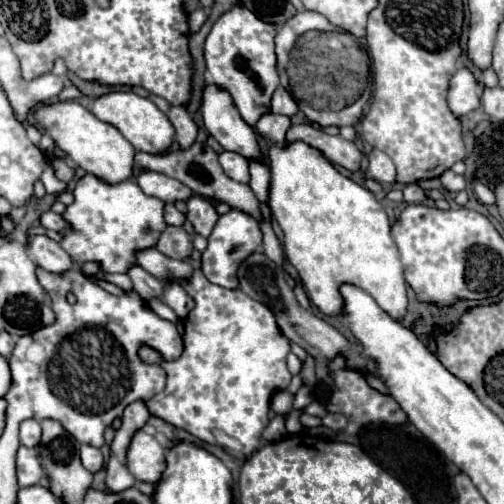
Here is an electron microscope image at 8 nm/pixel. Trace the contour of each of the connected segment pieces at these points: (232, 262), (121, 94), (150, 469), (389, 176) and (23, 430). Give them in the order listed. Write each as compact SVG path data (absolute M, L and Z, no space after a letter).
M232 209L218 219L212 235L208 237L208 247L202 253L202 273L214 285L220 285L224 289L238 289L240 281L236 281L236 269L260 247L262 247L262 231L258 221L242 211Z
M114 91L114 93L94 99L92 113L100 121L114 125L138 151L164 153L174 141L174 129L172 129L172 123L168 121L168 117L150 99L140 97L132 91Z
M138 431L128 447L128 469L144 483L158 483L166 469L164 447L148 433Z
M374 149L368 155L368 175L372 179L376 179L378 183L392 185L396 181L396 167L394 167L392 159L384 151Z
M34 419L22 421L22 425L20 425L20 443L24 447L36 447L40 443L40 435L42 435L42 429L40 429L38 421L34 421Z

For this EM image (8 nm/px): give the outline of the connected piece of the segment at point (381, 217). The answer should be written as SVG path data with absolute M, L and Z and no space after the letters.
M296 141L288 147L272 145L268 153L268 161L270 161L270 171L272 171L270 209L284 231L284 251L288 255L288 261L298 269L310 303L316 305L324 315L342 317L344 299L340 295L340 285L350 283L354 287L360 287L368 295L372 295L374 301L392 319L402 323L406 315L406 307L408 307L406 281L402 273L404 269L398 255L398 247L390 233L388 215L382 209L382 205L376 201L374 193L354 183L352 179L340 175L322 157L320 151L312 149L310 145L302 141Z

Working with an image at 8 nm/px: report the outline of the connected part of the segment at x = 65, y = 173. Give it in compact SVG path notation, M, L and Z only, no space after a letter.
M56 157L54 161L52 161L52 167L54 167L54 171L56 171L56 177L60 179L60 181L70 181L72 177L74 177L74 169L62 159L62 157Z

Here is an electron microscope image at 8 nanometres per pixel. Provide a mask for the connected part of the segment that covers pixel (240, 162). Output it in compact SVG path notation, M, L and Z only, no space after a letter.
M224 151L220 153L220 165L224 169L224 173L238 181L238 183L248 183L250 181L250 171L248 171L248 161L238 155L238 153L230 153L230 151Z

